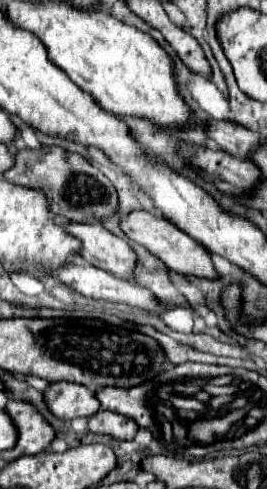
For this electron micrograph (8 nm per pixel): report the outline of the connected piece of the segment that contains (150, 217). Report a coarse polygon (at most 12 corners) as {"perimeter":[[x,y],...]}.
{"perimeter":[[154,210],[120,220],[124,234],[172,272],[220,278],[210,252]]}

